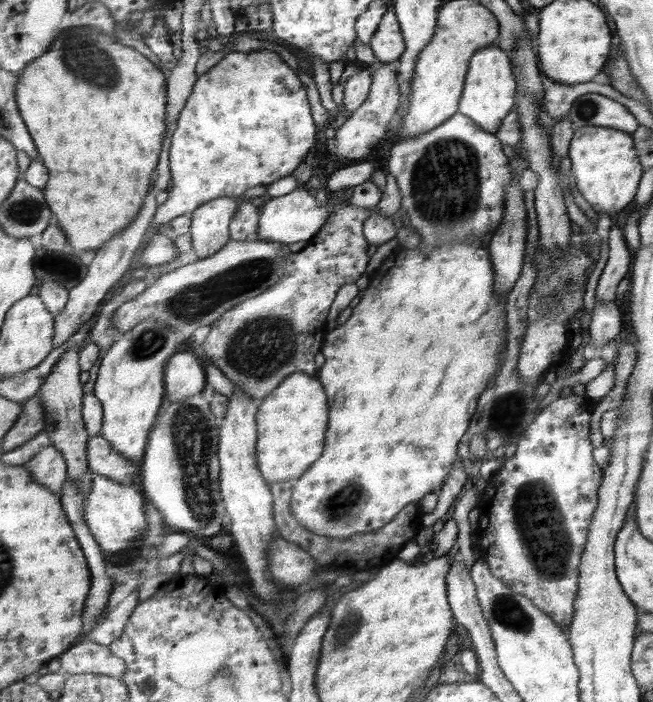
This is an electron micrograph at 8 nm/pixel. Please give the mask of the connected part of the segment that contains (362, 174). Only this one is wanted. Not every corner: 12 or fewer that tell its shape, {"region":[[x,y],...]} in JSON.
{"region":[[374,160],[342,166],[324,187],[343,192],[370,180],[380,166]]}

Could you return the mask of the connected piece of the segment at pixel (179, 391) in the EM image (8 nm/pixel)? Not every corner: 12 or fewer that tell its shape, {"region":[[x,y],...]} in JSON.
{"region":[[197,353],[168,362],[172,401],[202,394],[206,376]]}

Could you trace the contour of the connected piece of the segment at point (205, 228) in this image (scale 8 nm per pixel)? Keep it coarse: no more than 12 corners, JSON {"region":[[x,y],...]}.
{"region":[[234,197],[193,210],[189,235],[198,259],[228,244]]}

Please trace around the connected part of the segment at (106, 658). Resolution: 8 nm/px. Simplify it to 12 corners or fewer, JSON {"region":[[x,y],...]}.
{"region":[[80,642],[59,658],[71,675],[120,677],[126,662],[108,646]]}

